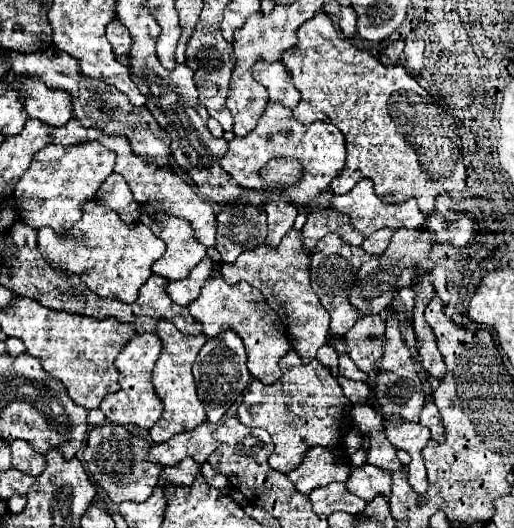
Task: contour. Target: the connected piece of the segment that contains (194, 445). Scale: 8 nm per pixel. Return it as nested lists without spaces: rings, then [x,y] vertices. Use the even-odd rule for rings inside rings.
[[[208,422],[200,424],[190,432],[182,432],[168,442],[154,444],[150,448],[148,460],[162,466],[174,466],[186,456],[192,456],[196,462],[206,462],[206,458],[218,448],[218,442],[212,438],[212,428]]]

